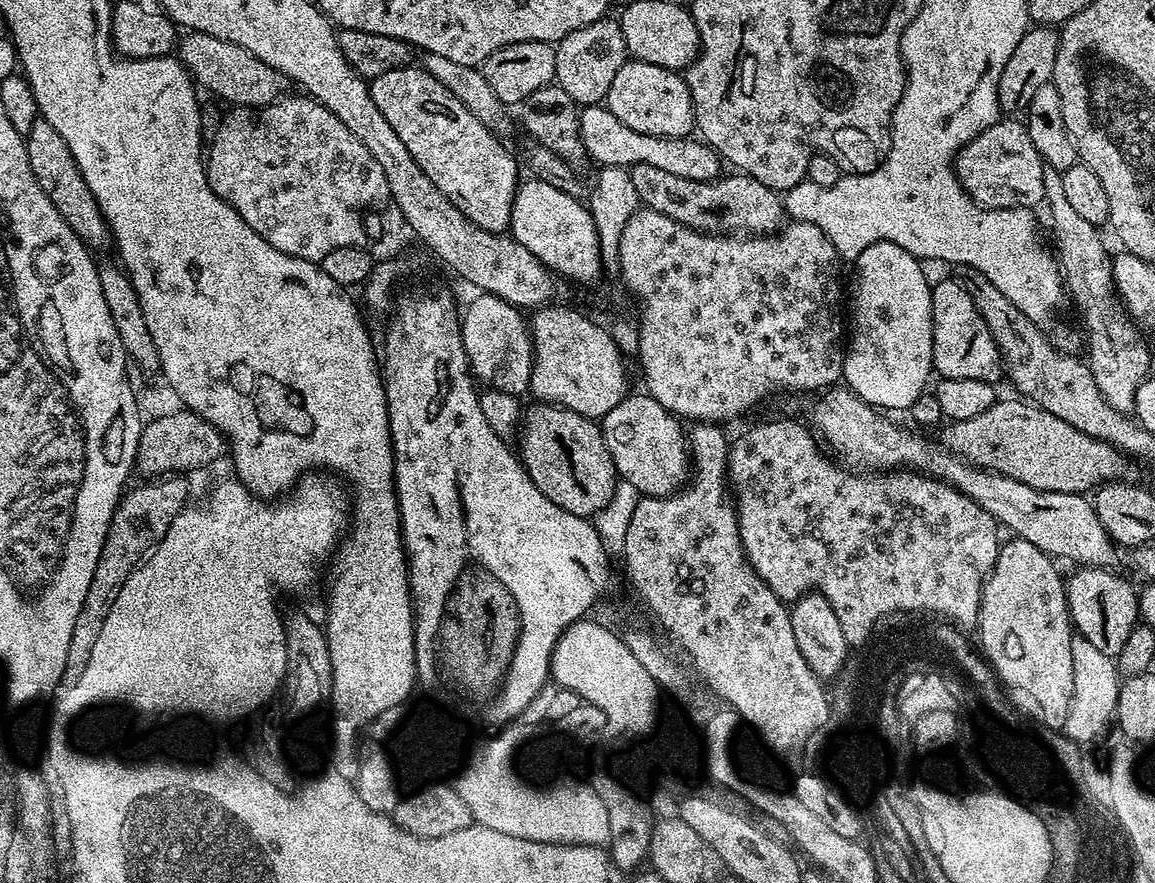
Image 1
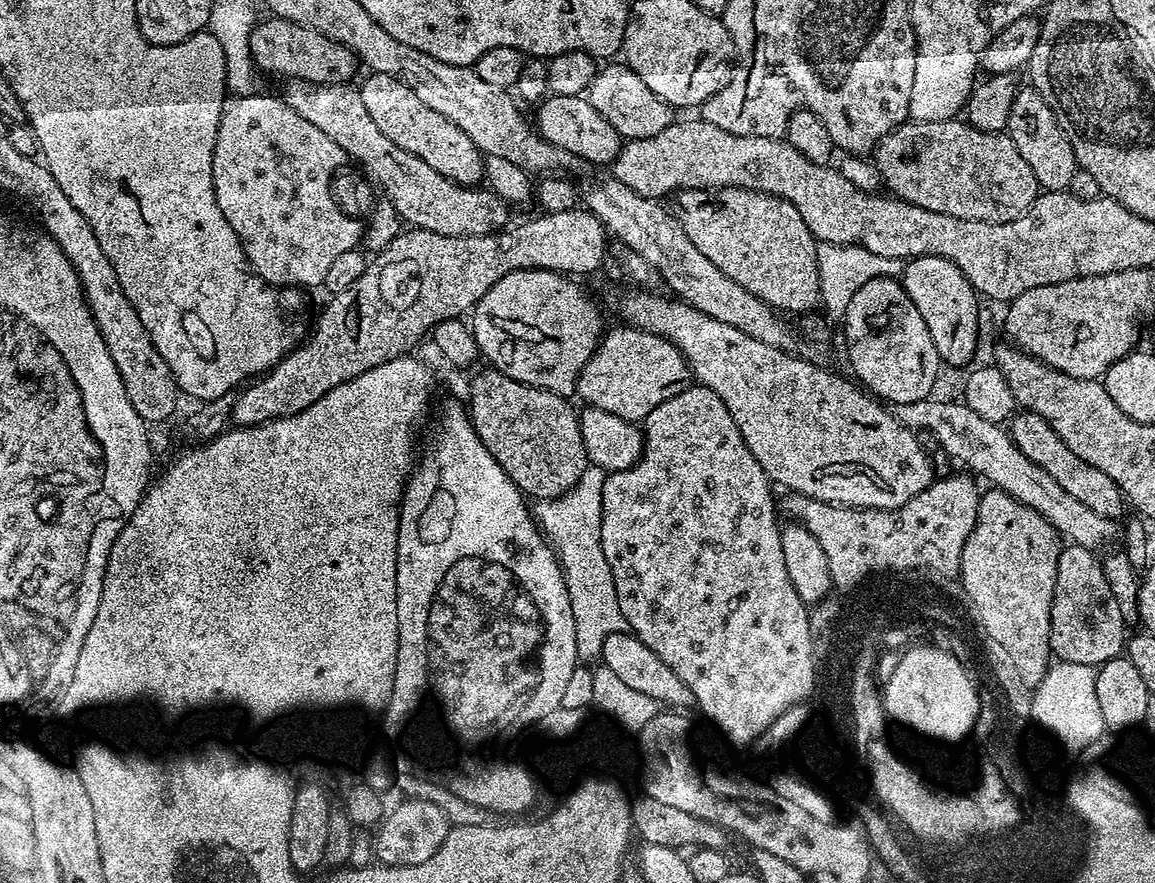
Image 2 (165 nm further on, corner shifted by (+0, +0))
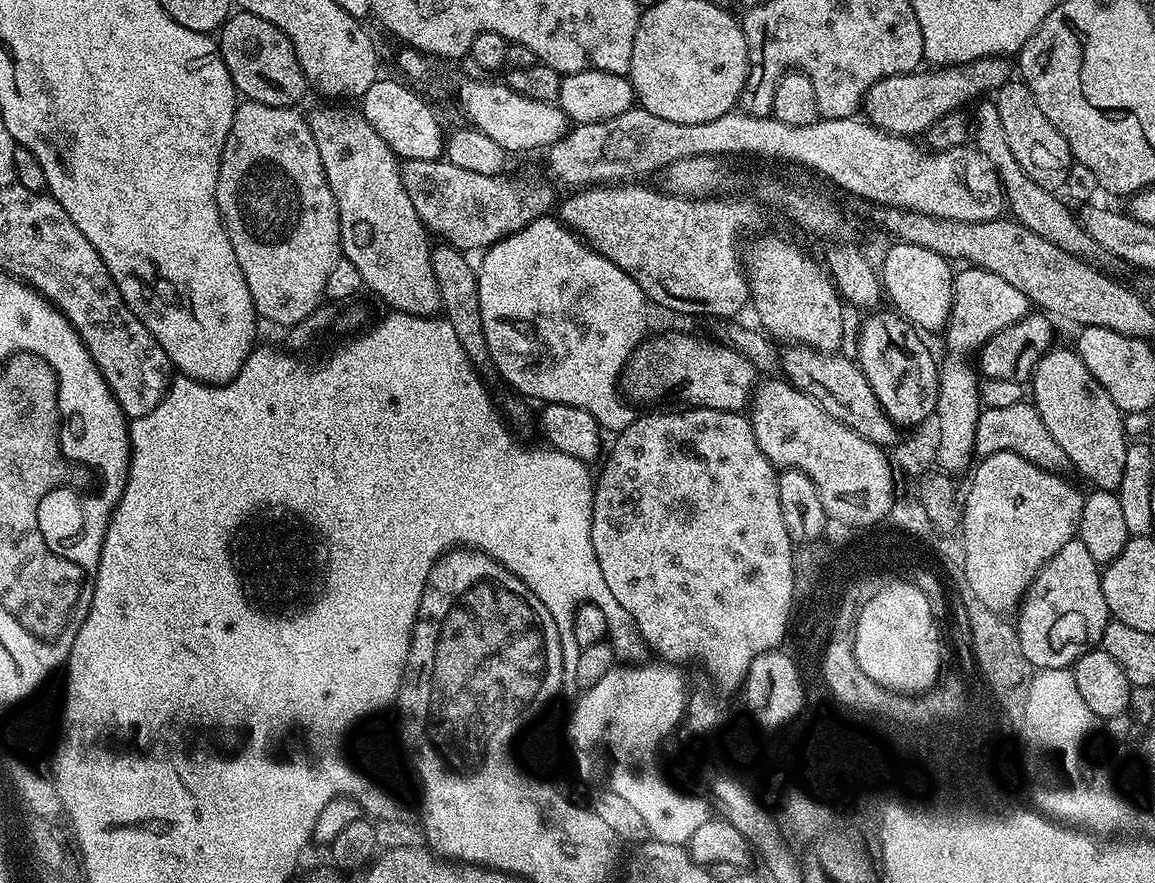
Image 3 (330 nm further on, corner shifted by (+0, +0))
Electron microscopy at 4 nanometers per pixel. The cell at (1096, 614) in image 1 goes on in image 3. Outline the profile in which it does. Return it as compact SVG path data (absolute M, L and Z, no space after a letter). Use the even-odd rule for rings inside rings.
M1079 538L1066 542L1066 546L1062 546L1054 558L1050 558L1050 562L1041 566L1040 573L1032 579L1031 586L1024 593L1014 619L1018 644L1033 669L1068 668L1075 665L1082 654L1093 651L1103 641L1110 617L1106 598L1102 598L1101 571L1101 565L1096 564Z

